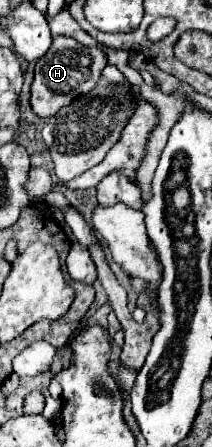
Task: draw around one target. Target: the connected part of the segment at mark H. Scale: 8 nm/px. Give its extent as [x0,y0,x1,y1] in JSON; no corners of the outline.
[30,36,106,118]

